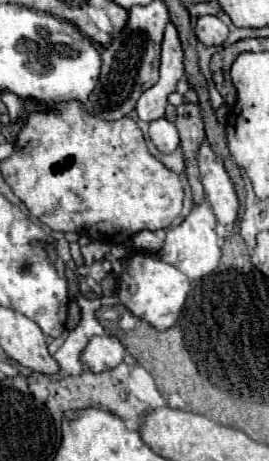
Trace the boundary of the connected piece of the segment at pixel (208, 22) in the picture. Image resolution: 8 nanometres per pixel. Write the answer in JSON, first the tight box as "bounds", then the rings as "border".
{"bounds":[196,16,228,46],"border":[[[200,16],[196,24],[196,36],[206,46],[220,46],[228,38],[228,28],[216,16]]]}

